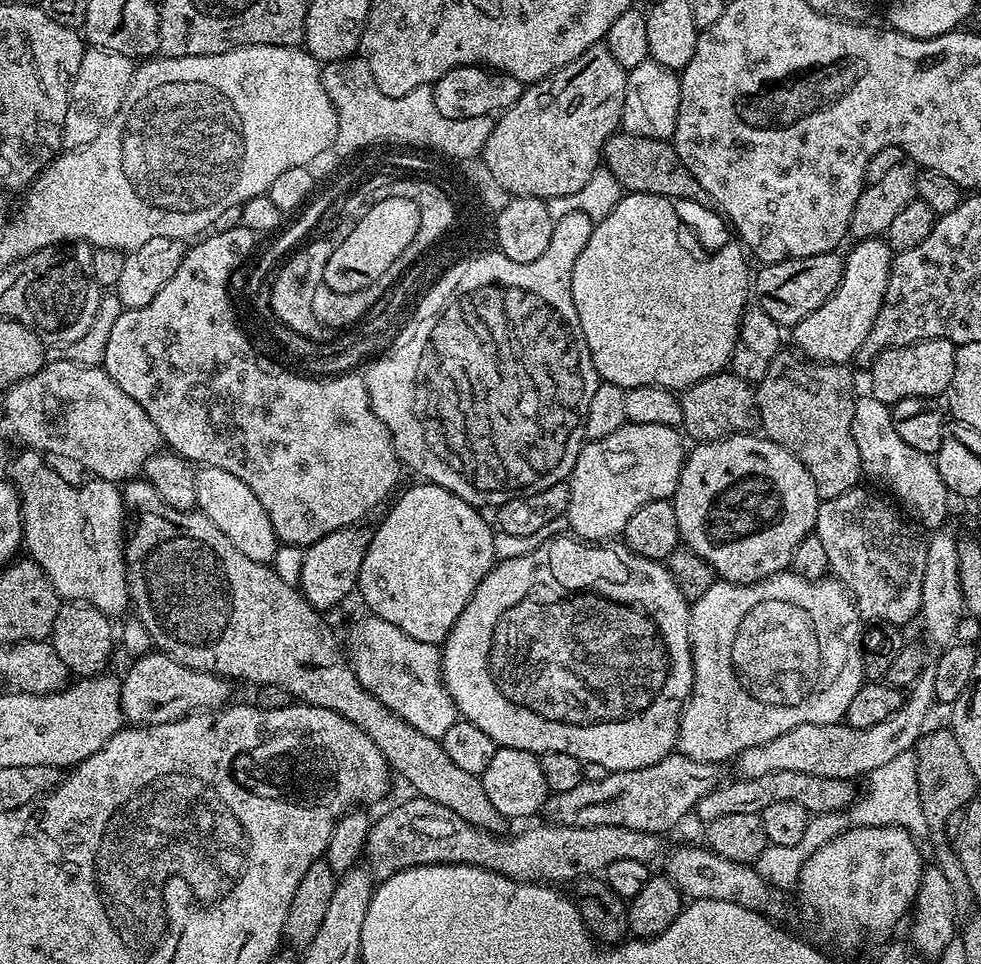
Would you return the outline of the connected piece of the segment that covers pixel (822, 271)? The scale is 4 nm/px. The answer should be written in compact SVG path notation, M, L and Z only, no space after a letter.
M839 251L826 254L814 254L806 258L791 257L782 262L765 264L754 276L754 300L760 305L774 322L782 326L795 326L806 318L806 314L814 314L834 290L842 282L842 270L844 269L844 256Z

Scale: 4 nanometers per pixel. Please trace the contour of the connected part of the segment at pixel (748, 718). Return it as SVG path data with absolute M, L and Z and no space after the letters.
M785 570L753 584L732 584L729 580L720 580L712 584L710 590L706 590L706 594L702 594L702 598L691 601L688 613L694 678L692 679L692 692L684 704L684 711L680 714L678 737L680 753L683 756L694 758L698 762L723 765L724 760L731 761L739 756L742 750L750 750L750 746L762 746L766 742L778 738L778 734L786 734L786 730L794 730L794 726L841 723L854 694L858 694L860 687L866 683L860 624L862 625L862 617L860 611L856 609L856 601L852 599L847 588L835 578L807 580L797 576L791 570Z

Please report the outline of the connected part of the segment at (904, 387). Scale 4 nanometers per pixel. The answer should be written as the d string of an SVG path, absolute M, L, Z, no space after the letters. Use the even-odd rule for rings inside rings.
M923 340L910 346L884 349L870 365L872 371L870 395L878 398L878 402L889 406L897 404L902 398L943 397L954 378L956 350L957 345L951 344L948 340Z

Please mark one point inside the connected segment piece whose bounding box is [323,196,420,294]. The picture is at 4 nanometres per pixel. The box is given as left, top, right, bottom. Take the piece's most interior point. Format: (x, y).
(369, 248)

